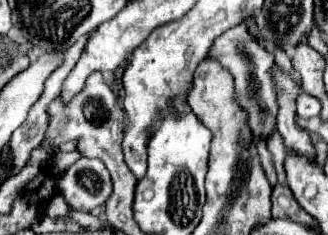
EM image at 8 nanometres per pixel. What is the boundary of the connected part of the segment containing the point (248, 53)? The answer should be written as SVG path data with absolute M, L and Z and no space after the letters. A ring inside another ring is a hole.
M238 24L234 28L230 28L228 32L224 32L220 38L214 40L214 46L208 52L208 58L218 58L218 62L222 62L222 66L226 66L234 78L236 78L236 94L238 100L242 102L242 108L250 114L248 124L254 130L254 136L270 136L274 126L276 126L276 90L274 90L274 82L270 78L270 66L274 62L274 56L264 50L248 32L246 26Z

